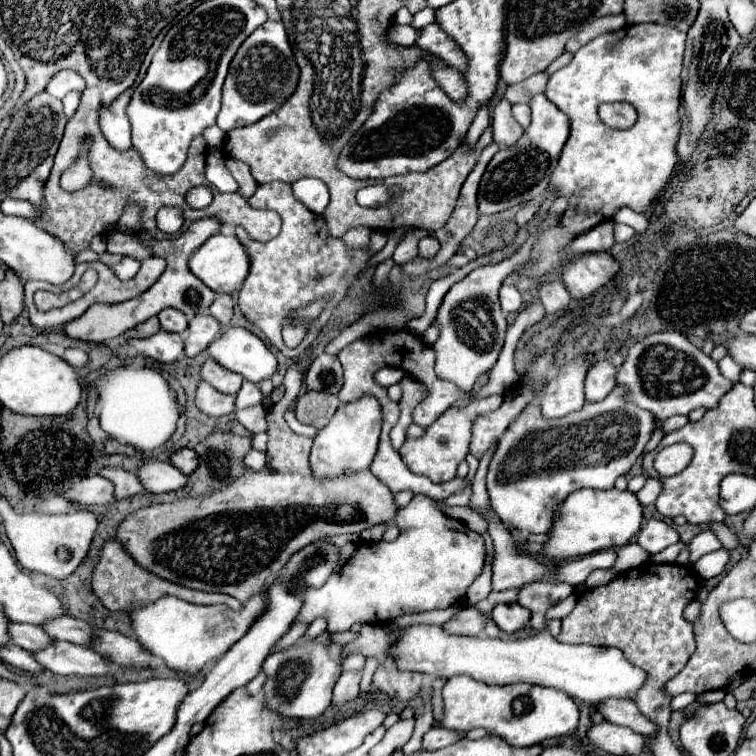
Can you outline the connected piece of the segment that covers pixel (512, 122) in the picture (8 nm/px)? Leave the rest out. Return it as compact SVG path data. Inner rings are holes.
M500 99L498 105L494 107L494 115L492 115L492 127L494 127L494 141L500 147L510 147L512 143L516 143L516 139L520 139L520 135L524 133L524 129L516 123L516 119L512 119L510 113L510 105L506 99Z

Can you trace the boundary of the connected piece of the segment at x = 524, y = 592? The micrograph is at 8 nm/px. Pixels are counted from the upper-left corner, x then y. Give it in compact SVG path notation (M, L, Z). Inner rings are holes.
M526 583L520 587L518 593L518 603L526 609L532 611L532 619L530 625L538 631L542 631L546 627L546 611L548 607L556 605L558 601L566 599L568 595L574 593L574 587L568 583Z

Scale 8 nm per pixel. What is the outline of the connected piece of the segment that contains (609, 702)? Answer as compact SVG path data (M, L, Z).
M604 699L596 705L596 711L600 711L608 723L630 727L632 731L644 737L656 733L656 725L648 721L644 715L640 715L638 707L628 699Z

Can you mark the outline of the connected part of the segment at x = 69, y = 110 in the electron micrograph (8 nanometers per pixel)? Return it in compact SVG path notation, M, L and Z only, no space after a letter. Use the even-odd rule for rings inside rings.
M70 92L63 99L63 107L64 113L67 119L70 119L75 113L79 102L80 102L81 94L78 92Z

